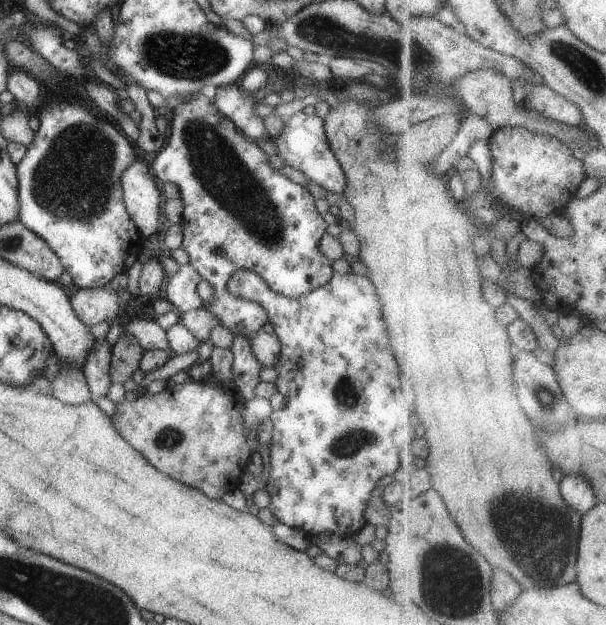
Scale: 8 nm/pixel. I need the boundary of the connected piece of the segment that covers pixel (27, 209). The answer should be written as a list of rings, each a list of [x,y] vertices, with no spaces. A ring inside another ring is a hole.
[[[60,99],[59,101],[50,102],[47,105],[40,107],[36,113],[40,119],[39,129],[34,132],[32,144],[26,147],[26,156],[16,165],[17,172],[17,193],[19,198],[19,213],[18,221],[21,222],[27,229],[42,237],[49,247],[59,257],[65,271],[71,275],[74,284],[81,289],[85,288],[100,288],[107,286],[108,283],[117,277],[120,273],[128,271],[130,267],[137,261],[143,247],[143,237],[139,230],[129,217],[122,197],[121,176],[123,172],[139,158],[139,152],[133,143],[122,133],[118,127],[113,125],[107,117],[99,118],[91,110],[91,105],[88,103],[83,105],[81,100],[67,101]]]

